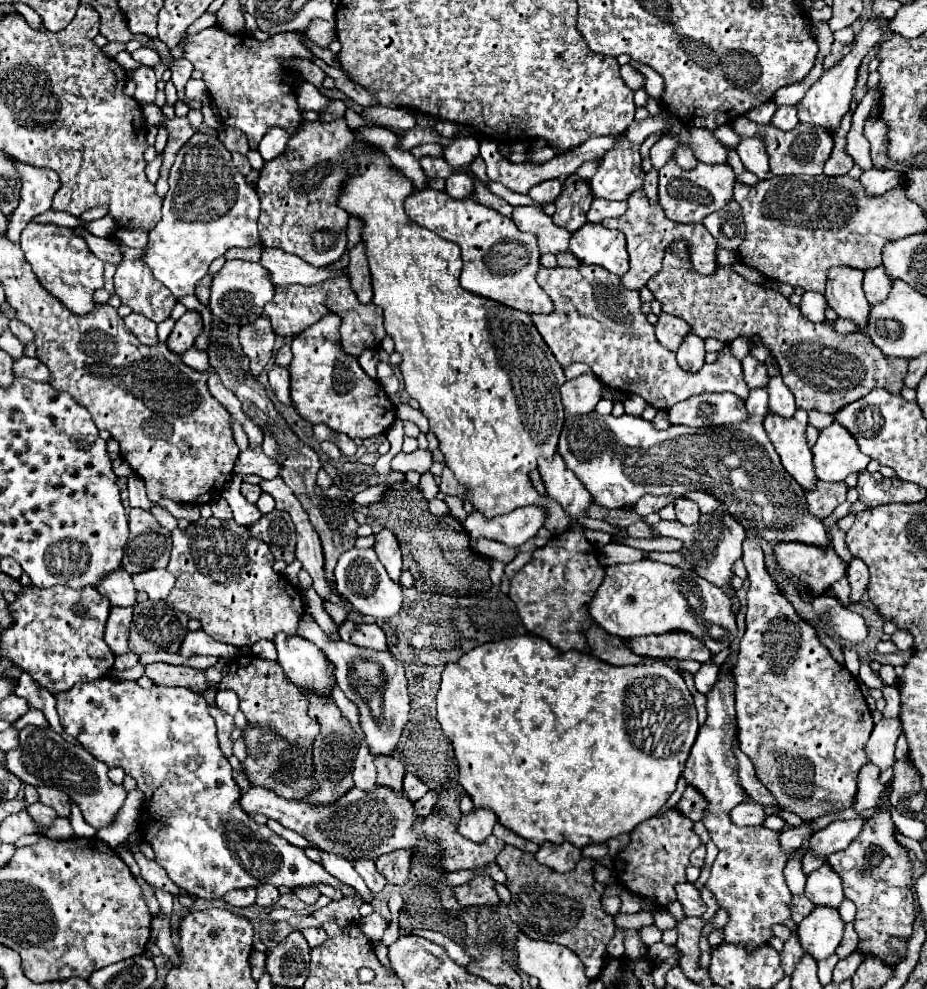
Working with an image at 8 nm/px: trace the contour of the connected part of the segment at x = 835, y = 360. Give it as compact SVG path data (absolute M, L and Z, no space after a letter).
M676 240L674 244L670 244L668 250L670 252L666 252L666 256L664 256L662 270L656 276L652 276L646 284L654 292L656 300L662 304L662 310L666 314L686 320L690 324L690 328L694 330L694 334L698 334L700 338L718 338L724 344L730 344L738 336L744 336L744 338L758 336L762 340L762 344L770 350L770 354L776 358L784 384L796 396L796 408L802 408L806 412L818 410L818 412L834 414L834 412L842 410L846 404L856 402L858 398L866 396L874 388L884 388L892 394L900 394L900 390L904 386L904 376L908 372L906 358L884 356L870 342L870 338L864 336L864 332L838 334L828 322L814 324L814 322L806 320L800 314L800 308L794 306L792 302L788 302L786 296L782 296L780 292L776 292L772 288L764 288L760 284L748 282L738 272L734 272L732 266L718 266L718 272L714 272L714 276L702 276L702 274L694 272L692 264L690 264L688 242L684 242L684 240Z

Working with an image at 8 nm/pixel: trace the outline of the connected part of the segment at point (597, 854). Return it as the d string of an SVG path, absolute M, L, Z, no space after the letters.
M590 844L590 846L582 848L582 856L584 858L596 858L596 860L600 860L606 854L608 854L608 846L606 844Z

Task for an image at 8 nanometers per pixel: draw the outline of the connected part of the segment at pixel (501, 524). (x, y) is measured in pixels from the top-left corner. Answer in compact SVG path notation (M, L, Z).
M538 506L518 508L510 514L496 516L494 520L486 520L480 512L472 512L462 528L470 538L488 538L506 544L508 548L518 548L544 526L546 512Z

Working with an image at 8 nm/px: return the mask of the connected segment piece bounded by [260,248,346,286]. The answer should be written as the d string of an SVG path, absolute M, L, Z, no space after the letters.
M264 248L260 264L270 272L270 280L274 286L278 284L318 284L326 278L346 274L346 270L328 270L328 268L314 268L300 260L298 256L286 254L278 248Z

